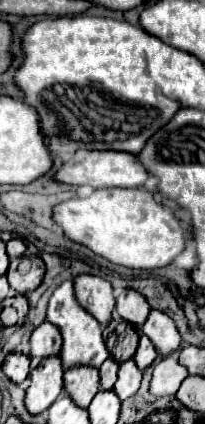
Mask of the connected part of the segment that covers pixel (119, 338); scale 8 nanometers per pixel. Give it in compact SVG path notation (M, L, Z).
M115 317L115 319L111 319L111 325L107 325L107 329L103 331L103 339L105 339L111 359L117 363L125 363L127 359L131 359L135 355L139 333L135 333L131 329L131 325L127 325L125 321L119 321L119 317Z

